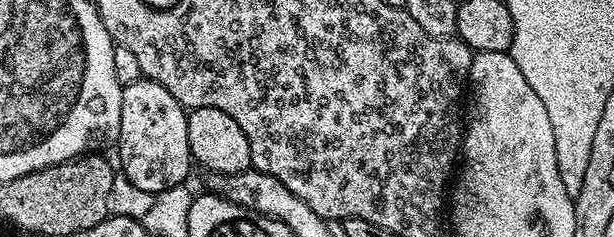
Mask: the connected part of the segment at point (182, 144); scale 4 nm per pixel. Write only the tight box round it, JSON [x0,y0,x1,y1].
[117,79,193,194]

